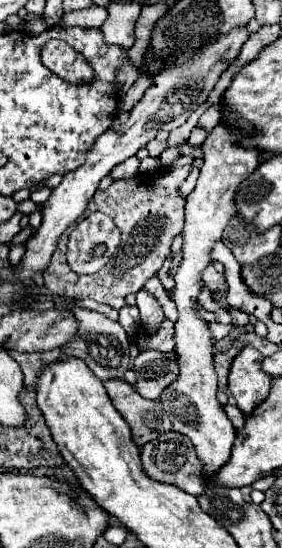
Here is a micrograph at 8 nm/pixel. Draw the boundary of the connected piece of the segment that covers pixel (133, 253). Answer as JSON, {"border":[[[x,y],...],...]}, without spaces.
{"border":[[[189,163],[175,169],[159,169],[153,175],[139,173],[137,177],[131,177],[131,179],[113,181],[105,191],[97,191],[89,201],[85,215],[93,211],[101,211],[109,215],[115,221],[115,225],[121,229],[121,247],[117,249],[117,255],[111,267],[105,267],[95,275],[77,275],[75,271],[69,269],[65,261],[67,235],[69,235],[69,229],[67,229],[59,239],[51,265],[43,273],[45,287],[49,289],[49,293],[59,297],[69,297],[69,299],[93,299],[99,303],[107,303],[115,309],[125,307],[125,297],[129,293],[137,293],[149,277],[157,275],[167,255],[171,253],[173,239],[183,231],[185,197],[181,197],[179,187],[187,179],[191,169],[193,165]]]}

